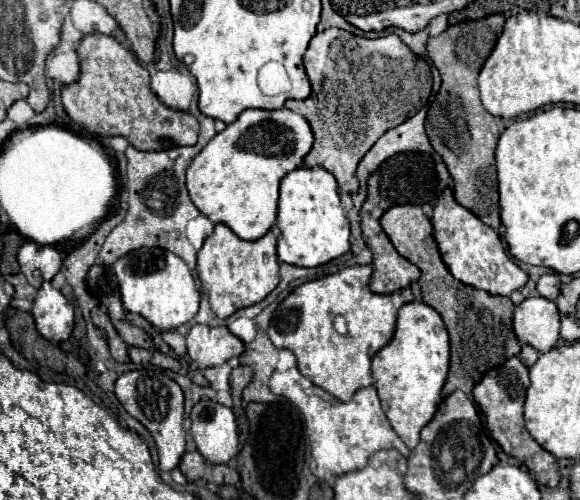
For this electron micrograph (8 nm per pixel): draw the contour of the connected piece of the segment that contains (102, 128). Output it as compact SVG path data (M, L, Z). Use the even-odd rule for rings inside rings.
M99 32L87 34L77 48L77 56L81 66L79 78L61 90L63 108L73 122L77 122L79 126L87 128L91 134L97 136L123 136L129 140L131 146L145 152L165 150L171 146L193 146L197 142L199 122L189 112L171 110L165 104L161 104L159 98L149 88L149 72L137 62L133 52L123 48L113 36L105 36Z

